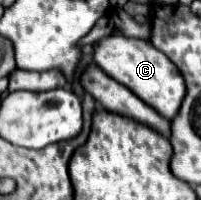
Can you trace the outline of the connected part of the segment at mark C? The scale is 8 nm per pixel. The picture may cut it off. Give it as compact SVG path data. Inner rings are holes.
M109 35L95 43L93 59L109 77L123 83L127 89L131 89L139 99L143 99L163 117L173 119L177 115L181 101L185 97L185 81L177 71L177 67L167 59L167 55L155 49L149 41L131 39L125 35Z

